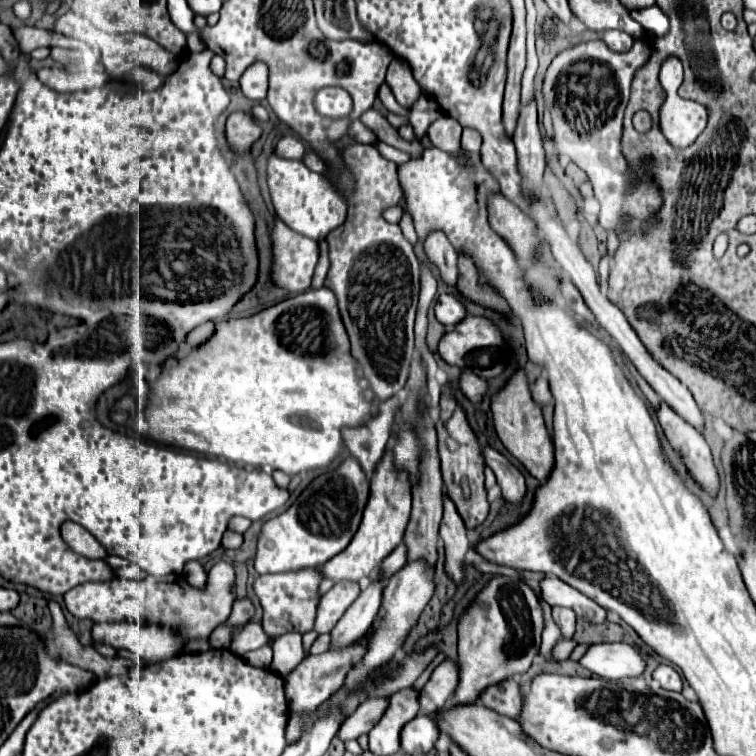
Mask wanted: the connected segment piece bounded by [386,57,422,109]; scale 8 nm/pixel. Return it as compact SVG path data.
M400 57L392 59L388 73L386 73L386 83L390 85L396 101L408 109L422 95L422 89L418 87L418 83L414 81L414 77L410 73L410 65L406 65L406 61L402 61Z

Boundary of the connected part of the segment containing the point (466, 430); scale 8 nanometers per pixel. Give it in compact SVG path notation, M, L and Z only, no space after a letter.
M442 387L442 401L440 401L440 419L436 423L438 431L438 453L442 463L442 477L448 497L454 501L460 517L464 519L468 529L474 529L484 523L488 515L488 501L484 489L484 457L478 445L474 431L470 429L462 407L456 403L454 395L448 387Z

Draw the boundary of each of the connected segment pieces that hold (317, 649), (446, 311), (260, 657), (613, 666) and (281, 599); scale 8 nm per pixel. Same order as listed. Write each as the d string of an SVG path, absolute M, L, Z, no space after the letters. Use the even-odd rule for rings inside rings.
M330 633L320 635L320 639L316 639L314 645L310 647L310 655L316 655L316 653L324 653L324 651L328 651L328 649L330 649L330 643L332 643Z
M446 293L446 295L438 297L438 303L434 305L434 313L442 325L454 327L458 321L462 321L462 317L466 315L466 309L456 295Z
M264 645L256 651L250 651L246 653L246 661L254 667L262 667L262 669L268 669L270 663L272 663L272 647L270 645Z
M600 643L592 645L580 663L598 677L618 681L626 677L640 677L646 661L628 643Z
M306 567L306 569L298 569L298 571L288 571L288 573L276 573L276 575L262 575L256 579L254 589L256 589L256 595L264 609L262 627L270 639L276 639L288 631L306 633L306 631L314 629L316 609L320 603L318 587L320 587L322 579L324 577L318 567Z

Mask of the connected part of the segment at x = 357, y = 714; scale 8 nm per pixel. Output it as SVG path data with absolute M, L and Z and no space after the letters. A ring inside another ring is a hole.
M370 699L370 701L364 701L354 711L354 715L350 715L350 717L346 717L342 721L338 737L342 741L348 741L348 739L358 739L360 735L368 733L378 723L378 719L382 717L386 705L388 705L388 699Z

